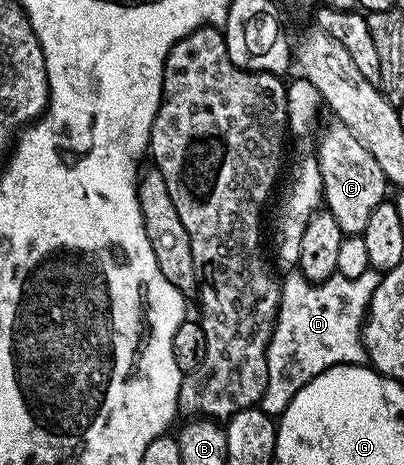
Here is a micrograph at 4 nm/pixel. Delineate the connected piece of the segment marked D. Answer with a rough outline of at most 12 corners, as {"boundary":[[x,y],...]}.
{"boundary":[[378,273],[281,284],[260,408],[366,359]]}

